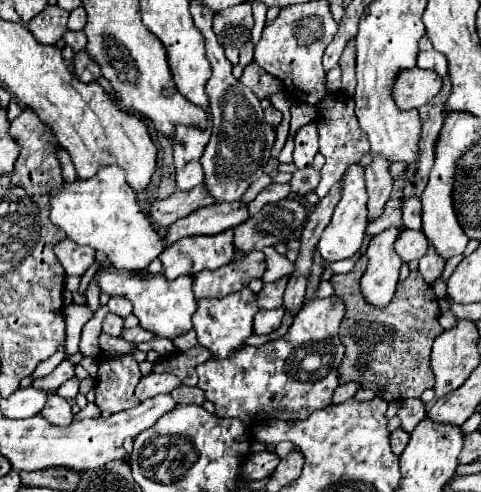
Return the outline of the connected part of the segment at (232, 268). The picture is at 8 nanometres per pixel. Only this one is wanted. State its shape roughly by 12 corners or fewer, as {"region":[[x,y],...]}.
{"region":[[261,251],[193,275],[195,299],[225,297],[261,277]]}

